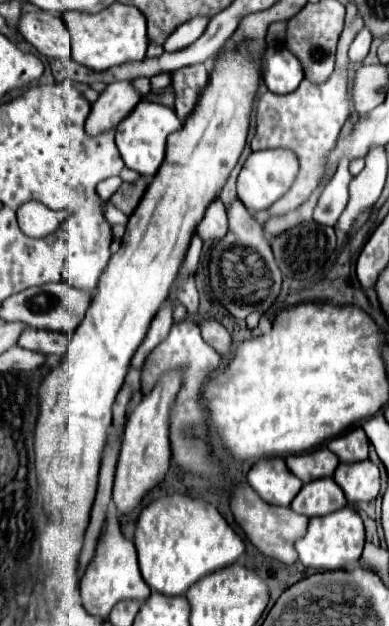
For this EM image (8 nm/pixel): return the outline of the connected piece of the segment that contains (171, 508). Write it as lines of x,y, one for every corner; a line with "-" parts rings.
178,493
160,497
142,509
134,545
148,587
170,597
184,595
198,579
232,565
244,553
244,541
212,503

